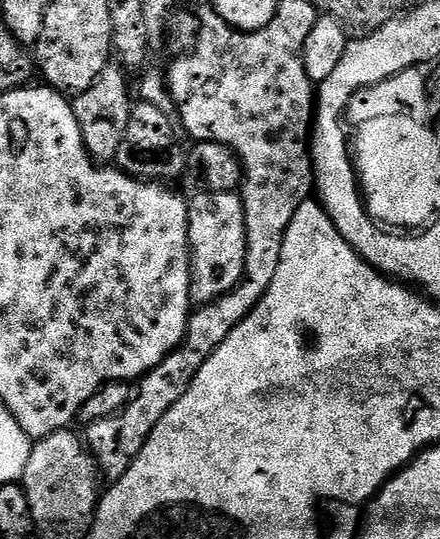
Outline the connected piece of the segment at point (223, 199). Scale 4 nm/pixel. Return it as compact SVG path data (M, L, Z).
M198 192L190 203L190 301L195 307L206 306L232 292L246 277L246 225L244 224L244 204L238 192L211 194Z

